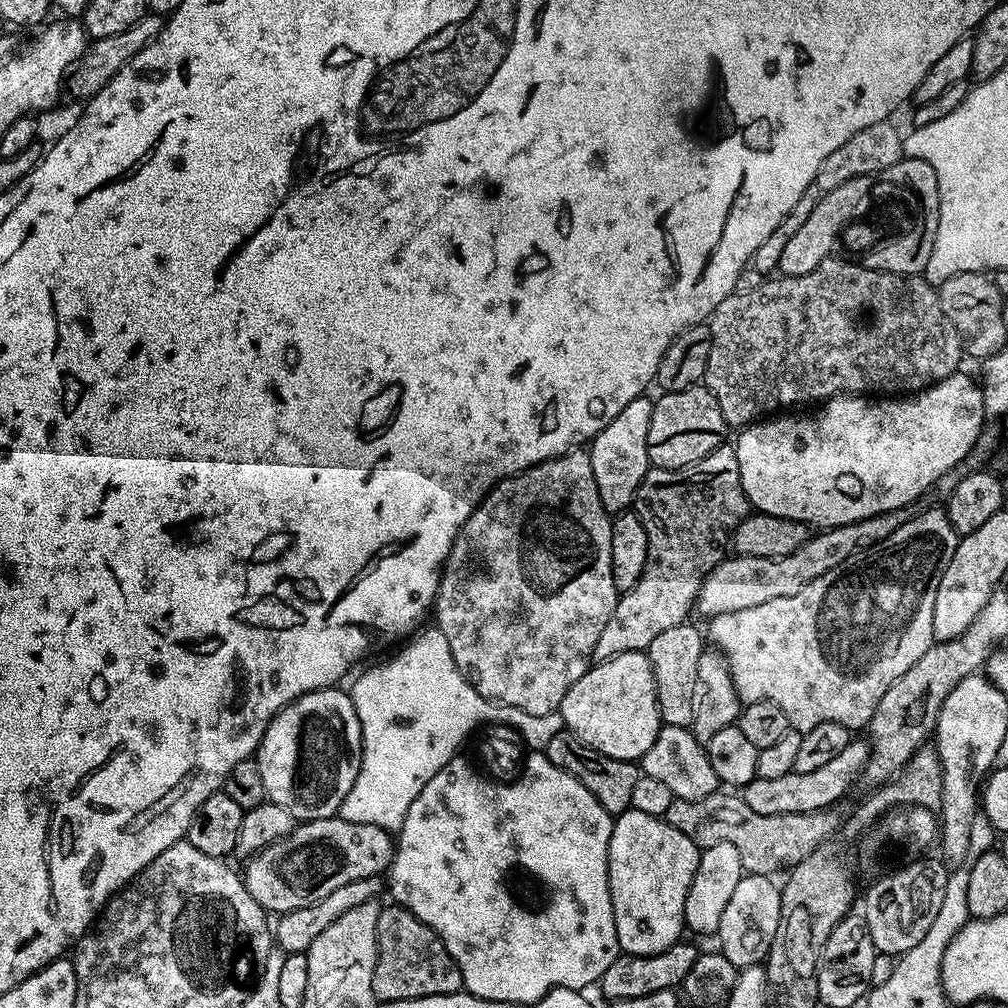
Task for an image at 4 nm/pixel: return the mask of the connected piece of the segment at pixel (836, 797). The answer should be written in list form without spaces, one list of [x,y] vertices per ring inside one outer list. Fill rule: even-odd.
[[[854,738],[838,758],[834,758],[827,766],[819,770],[810,770],[810,774],[782,774],[782,778],[756,778],[744,785],[742,798],[750,810],[758,814],[802,814],[817,812],[823,808],[839,805],[840,799],[852,788],[852,783],[859,781],[864,775],[864,767],[868,761],[870,744],[867,739]]]

